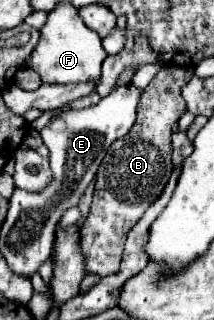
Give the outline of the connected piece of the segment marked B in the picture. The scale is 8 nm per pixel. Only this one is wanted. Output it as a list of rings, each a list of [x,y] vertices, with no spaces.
[[[164,66],[154,80],[148,84],[148,88],[144,90],[140,104],[138,104],[138,118],[136,124],[132,126],[132,132],[126,138],[116,140],[110,146],[110,152],[106,152],[98,174],[96,174],[96,190],[94,190],[94,200],[90,206],[90,212],[80,228],[80,246],[82,246],[82,254],[84,254],[84,264],[86,264],[86,274],[96,274],[100,278],[116,274],[120,268],[120,260],[122,260],[122,250],[124,250],[124,242],[128,232],[134,228],[134,224],[144,216],[144,212],[148,210],[148,206],[162,194],[162,188],[168,184],[170,176],[172,176],[172,142],[170,142],[170,134],[172,134],[172,124],[182,116],[182,112],[186,112],[186,102],[182,100],[182,86],[188,82],[194,75],[192,67],[180,66]]]

